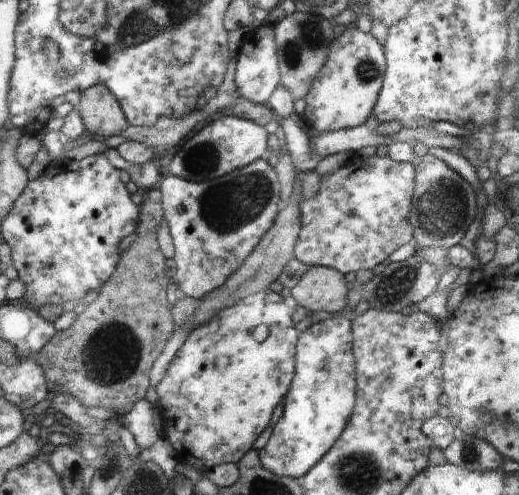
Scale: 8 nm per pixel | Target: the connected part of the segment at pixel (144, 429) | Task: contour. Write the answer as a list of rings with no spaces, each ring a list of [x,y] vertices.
[[[139,401],[139,405],[137,405],[137,407],[133,407],[133,413],[129,413],[129,415],[127,415],[127,421],[121,421],[123,422],[122,425],[127,423],[129,431],[131,431],[137,445],[139,445],[142,450],[151,449],[151,445],[155,445],[155,441],[157,441],[157,433],[155,433],[155,427],[153,427],[151,407],[153,407],[153,405],[147,403],[147,401]]]

